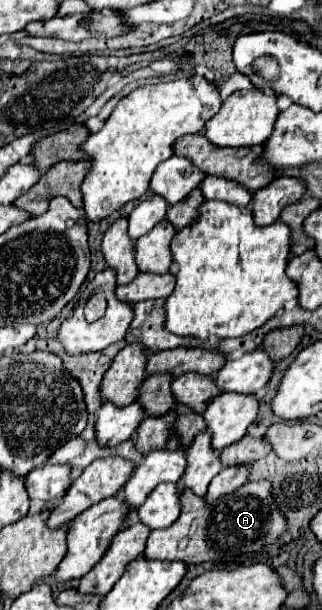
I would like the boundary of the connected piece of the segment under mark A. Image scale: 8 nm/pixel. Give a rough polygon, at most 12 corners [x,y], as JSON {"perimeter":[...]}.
{"perimeter":[[270,480],[214,506],[184,490],[182,516],[144,556],[234,562],[274,546],[286,518]]}

